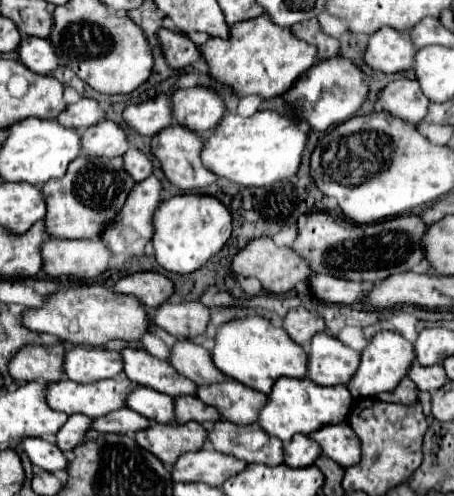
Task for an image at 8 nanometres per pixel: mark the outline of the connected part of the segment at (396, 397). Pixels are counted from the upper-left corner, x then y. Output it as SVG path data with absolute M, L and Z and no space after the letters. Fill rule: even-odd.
M404 376L394 390L382 392L382 394L378 394L376 398L378 398L378 400L384 400L384 402L412 404L412 402L416 402L416 386L414 386L414 382L412 382L408 376Z

